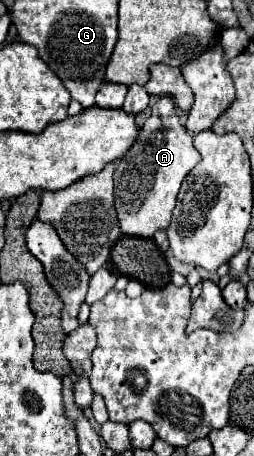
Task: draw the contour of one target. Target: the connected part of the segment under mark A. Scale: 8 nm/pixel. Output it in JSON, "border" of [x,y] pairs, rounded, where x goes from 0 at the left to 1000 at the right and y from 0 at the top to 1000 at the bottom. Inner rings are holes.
{"border":[[[661,208],[630,213],[598,235],[598,252],[551,283],[535,318],[520,318],[488,349],[457,353],[449,436],[480,511],[598,520],[622,502],[654,502],[709,401],[732,379],[772,366],[780,353],[787,336],[756,318],[756,296],[732,292],[732,279],[709,270],[685,217]]]}

